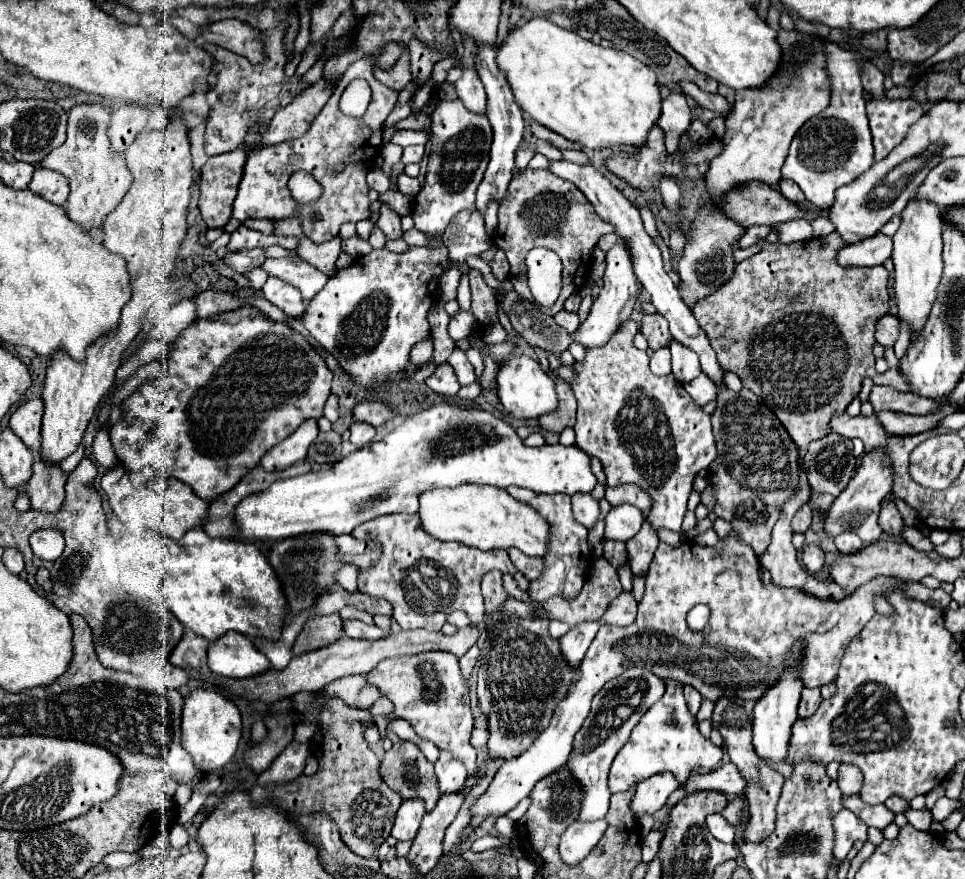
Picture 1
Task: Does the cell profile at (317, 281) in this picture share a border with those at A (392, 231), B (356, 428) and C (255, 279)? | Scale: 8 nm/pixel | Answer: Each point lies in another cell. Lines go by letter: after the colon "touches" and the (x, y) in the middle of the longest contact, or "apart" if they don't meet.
A: apart
B: apart
C: touches (264, 271)

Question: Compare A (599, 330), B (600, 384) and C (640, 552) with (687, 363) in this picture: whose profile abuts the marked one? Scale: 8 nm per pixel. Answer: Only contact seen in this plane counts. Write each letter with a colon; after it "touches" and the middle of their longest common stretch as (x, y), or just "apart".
A: apart
B: touches (676, 379)
C: apart

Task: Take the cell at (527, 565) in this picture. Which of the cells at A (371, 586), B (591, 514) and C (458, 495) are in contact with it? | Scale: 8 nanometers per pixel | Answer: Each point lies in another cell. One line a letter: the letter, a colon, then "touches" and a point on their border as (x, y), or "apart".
A: touches (517, 567)
B: apart
C: touches (524, 553)

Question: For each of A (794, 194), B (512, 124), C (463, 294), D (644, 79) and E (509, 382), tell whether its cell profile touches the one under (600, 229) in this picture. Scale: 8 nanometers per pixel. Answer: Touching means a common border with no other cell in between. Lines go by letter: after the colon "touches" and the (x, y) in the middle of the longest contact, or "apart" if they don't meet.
A: apart
B: touches (507, 188)
C: apart
D: apart
E: apart

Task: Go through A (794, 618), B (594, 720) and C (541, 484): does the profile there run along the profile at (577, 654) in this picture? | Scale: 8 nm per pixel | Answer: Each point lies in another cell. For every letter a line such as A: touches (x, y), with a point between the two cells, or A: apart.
A: touches (590, 643)
B: apart
C: apart

